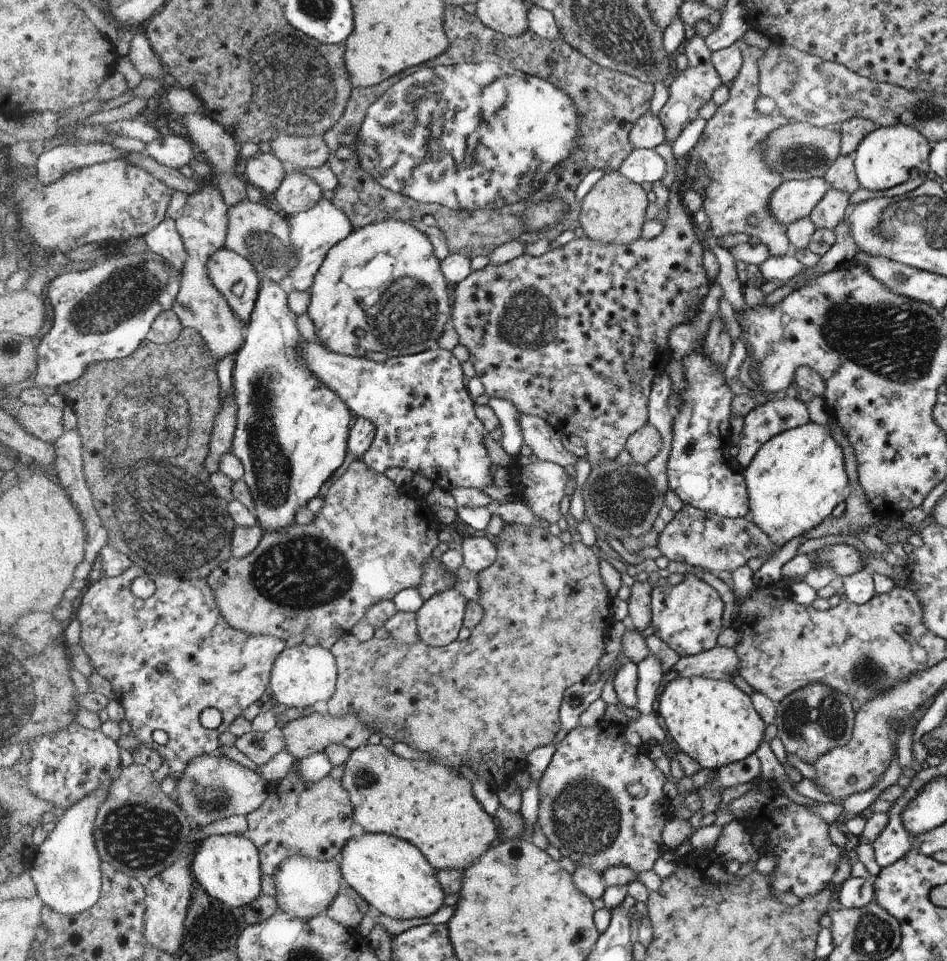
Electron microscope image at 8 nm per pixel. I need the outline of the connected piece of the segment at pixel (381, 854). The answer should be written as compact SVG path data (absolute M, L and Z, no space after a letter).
M364 833L352 837L341 850L342 859L339 862L341 875L349 886L354 888L367 904L377 908L380 914L396 918L396 920L411 920L424 918L437 912L443 906L445 892L437 878L437 872L427 862L427 857L415 844L386 833Z

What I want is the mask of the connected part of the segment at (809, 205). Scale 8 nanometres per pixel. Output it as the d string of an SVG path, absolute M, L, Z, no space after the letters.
M812 177L801 181L796 179L784 181L772 194L771 214L774 215L776 222L788 226L808 217L830 188L831 186L823 177Z

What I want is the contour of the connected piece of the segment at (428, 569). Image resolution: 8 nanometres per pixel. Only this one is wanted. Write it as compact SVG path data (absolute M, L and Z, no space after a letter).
M431 558L430 561L424 562L422 571L421 581L416 589L424 602L455 586L454 575L442 567L437 558Z

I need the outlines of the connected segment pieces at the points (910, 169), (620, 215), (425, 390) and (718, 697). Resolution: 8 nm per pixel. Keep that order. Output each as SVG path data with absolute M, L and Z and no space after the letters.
M895 124L889 127L878 127L866 135L853 154L855 173L860 188L866 190L888 190L912 178L916 172L920 176L928 172L929 140L913 126Z
M607 171L581 200L580 232L585 234L588 239L594 239L596 242L615 245L630 244L641 238L646 208L648 208L648 198L646 198L646 192L642 190L640 184L634 184L631 179L626 178L620 171Z
M306 341L303 349L299 350L299 358L310 367L320 382L331 388L359 417L369 418L374 423L374 440L360 457L373 471L382 474L388 468L397 466L410 469L431 479L434 486L446 488L448 491L456 487L483 490L486 486L492 486L492 460L482 444L485 426L478 415L474 414L474 402L470 400L464 386L462 365L452 351L436 346L421 353L392 357L386 362L374 362L366 357L333 353L320 343Z
M670 676L656 702L656 714L667 736L705 770L743 761L762 745L766 721L754 710L750 696L727 680Z

